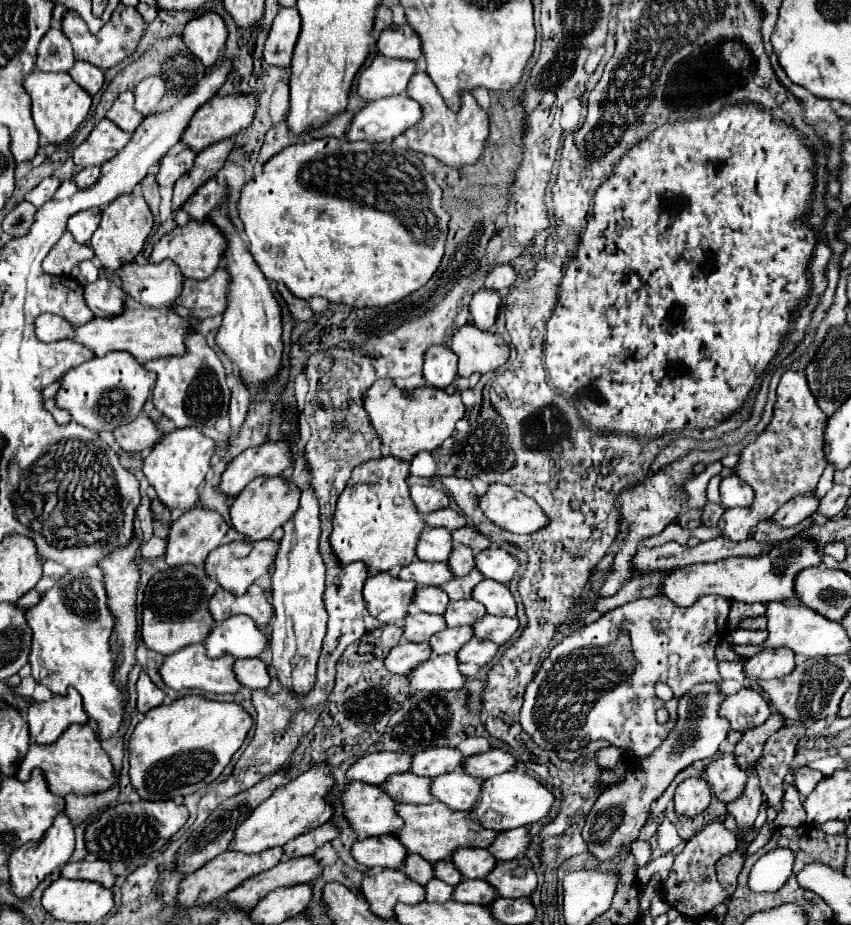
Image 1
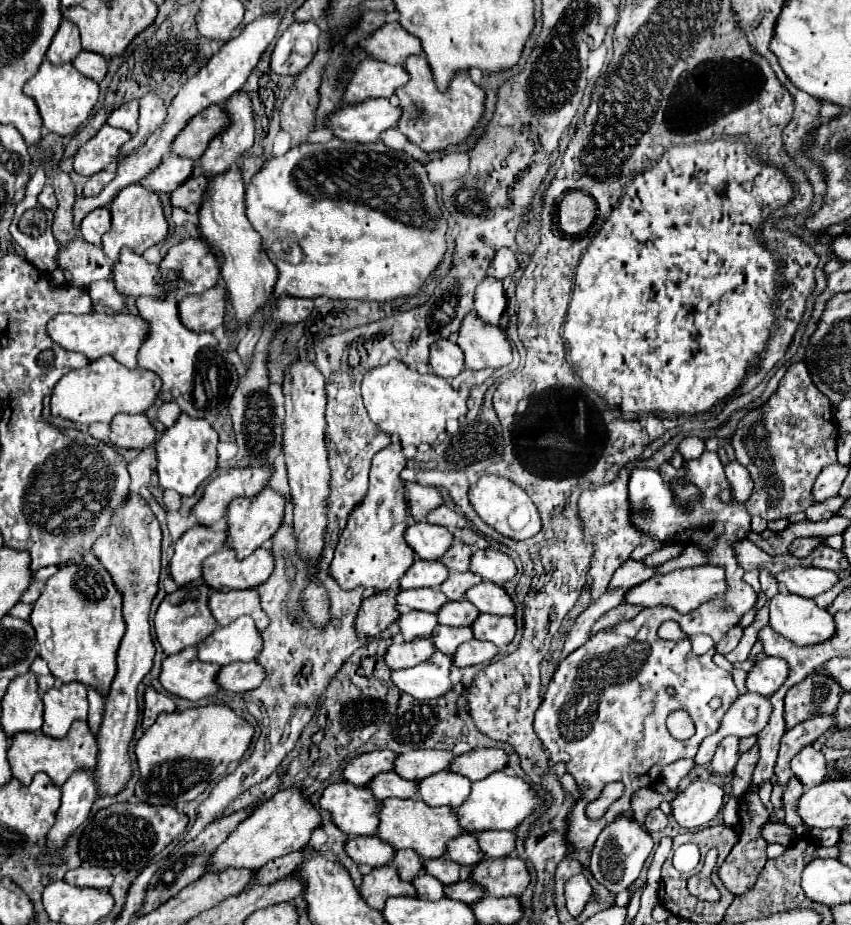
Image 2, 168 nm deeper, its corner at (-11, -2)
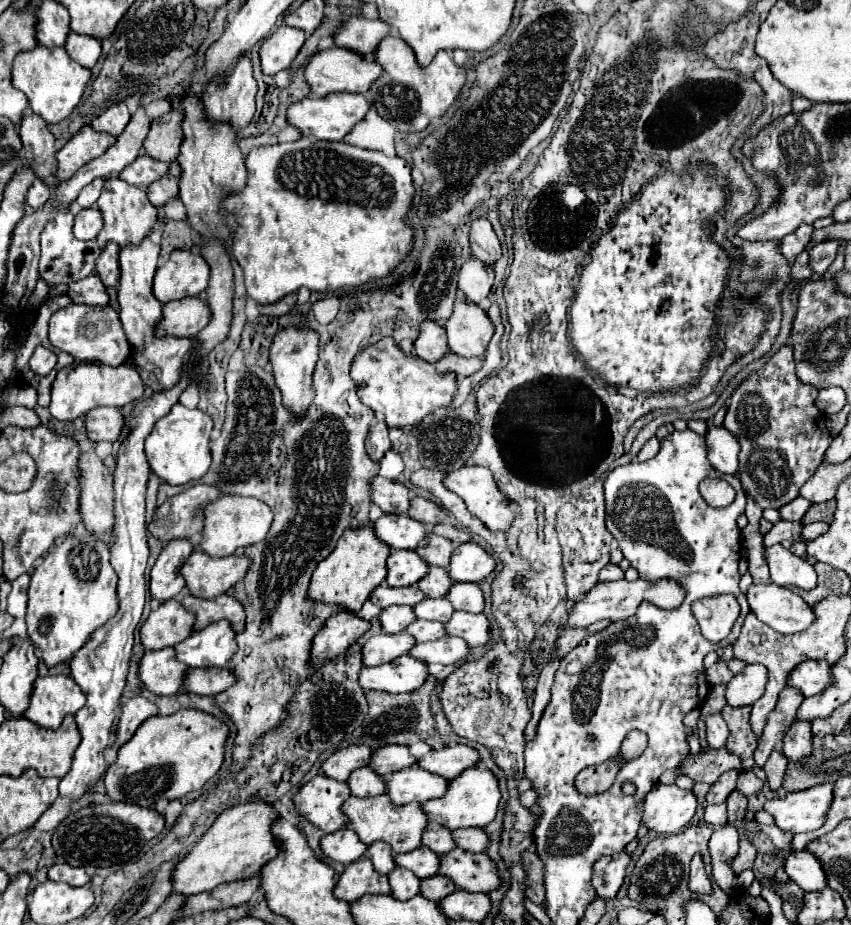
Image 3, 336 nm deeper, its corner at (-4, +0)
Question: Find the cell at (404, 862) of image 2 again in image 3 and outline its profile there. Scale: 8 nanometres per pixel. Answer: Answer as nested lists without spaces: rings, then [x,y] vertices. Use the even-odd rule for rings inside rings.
[[[372,842],[372,844],[366,848],[364,858],[368,858],[368,860],[372,862],[374,870],[380,872],[380,874],[388,874],[388,872],[392,872],[392,868],[396,866],[396,864],[394,864],[394,854],[392,854],[392,850],[388,848],[388,844],[384,844],[384,842]]]

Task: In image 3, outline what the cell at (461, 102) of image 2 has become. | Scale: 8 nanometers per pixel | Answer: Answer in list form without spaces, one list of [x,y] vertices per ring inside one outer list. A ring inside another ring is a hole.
[[[386,36],[378,44],[374,60],[382,66],[382,74],[370,86],[370,92],[374,94],[374,108],[384,120],[392,122],[396,130],[402,132],[424,130],[432,116],[444,114],[454,104],[466,82],[466,70],[454,64],[446,50],[440,50],[428,66],[420,68],[414,60],[412,48],[400,36]]]

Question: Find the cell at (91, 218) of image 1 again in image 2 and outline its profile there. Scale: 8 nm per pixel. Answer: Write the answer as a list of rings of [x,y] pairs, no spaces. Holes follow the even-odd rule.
[[[99,208],[99,210],[93,210],[89,212],[83,222],[81,222],[81,234],[87,242],[95,244],[95,246],[101,246],[101,238],[103,234],[111,228],[111,214],[109,214],[109,208]]]

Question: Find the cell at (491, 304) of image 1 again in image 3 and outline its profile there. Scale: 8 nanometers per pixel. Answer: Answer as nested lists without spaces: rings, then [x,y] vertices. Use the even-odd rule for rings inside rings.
[[[468,258],[458,274],[458,288],[464,292],[464,296],[472,302],[480,302],[486,298],[492,290],[494,282],[494,270],[492,266],[480,262],[478,258]]]

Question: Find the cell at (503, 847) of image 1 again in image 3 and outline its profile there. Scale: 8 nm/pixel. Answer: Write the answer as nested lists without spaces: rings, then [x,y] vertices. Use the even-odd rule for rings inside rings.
[[[464,828],[464,830],[454,830],[452,838],[456,846],[470,850],[470,852],[484,852],[488,846],[488,836],[480,828]]]

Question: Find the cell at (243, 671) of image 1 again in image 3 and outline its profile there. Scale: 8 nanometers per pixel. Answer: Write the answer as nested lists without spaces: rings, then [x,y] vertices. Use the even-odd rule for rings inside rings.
[[[188,668],[182,686],[190,694],[216,696],[232,686],[232,672],[228,668]]]

